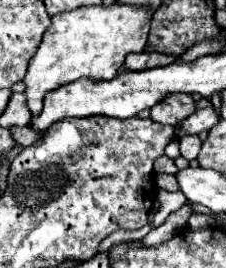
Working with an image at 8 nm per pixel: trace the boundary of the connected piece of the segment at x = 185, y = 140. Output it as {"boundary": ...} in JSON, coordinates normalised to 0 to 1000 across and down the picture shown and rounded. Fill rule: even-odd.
{"boundary":[[[810,507],[810,515],[792,522],[792,552],[801,552],[801,582],[810,582],[810,590],[854,597],[854,590],[872,590],[872,575],[881,575],[889,522],[881,522],[881,507]]]}

